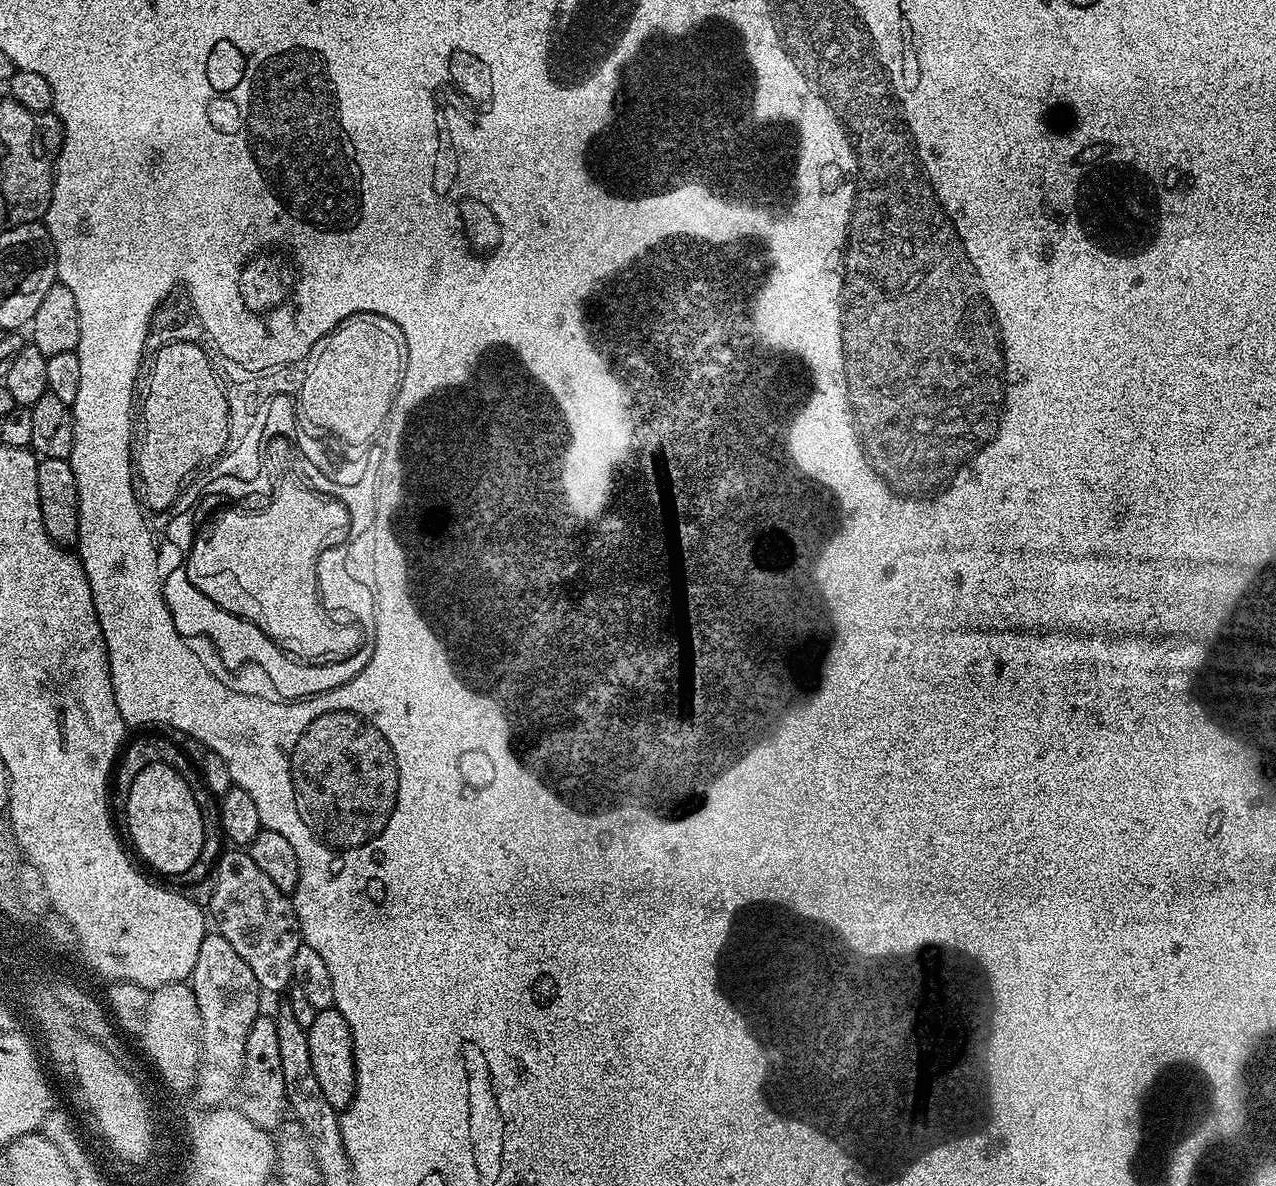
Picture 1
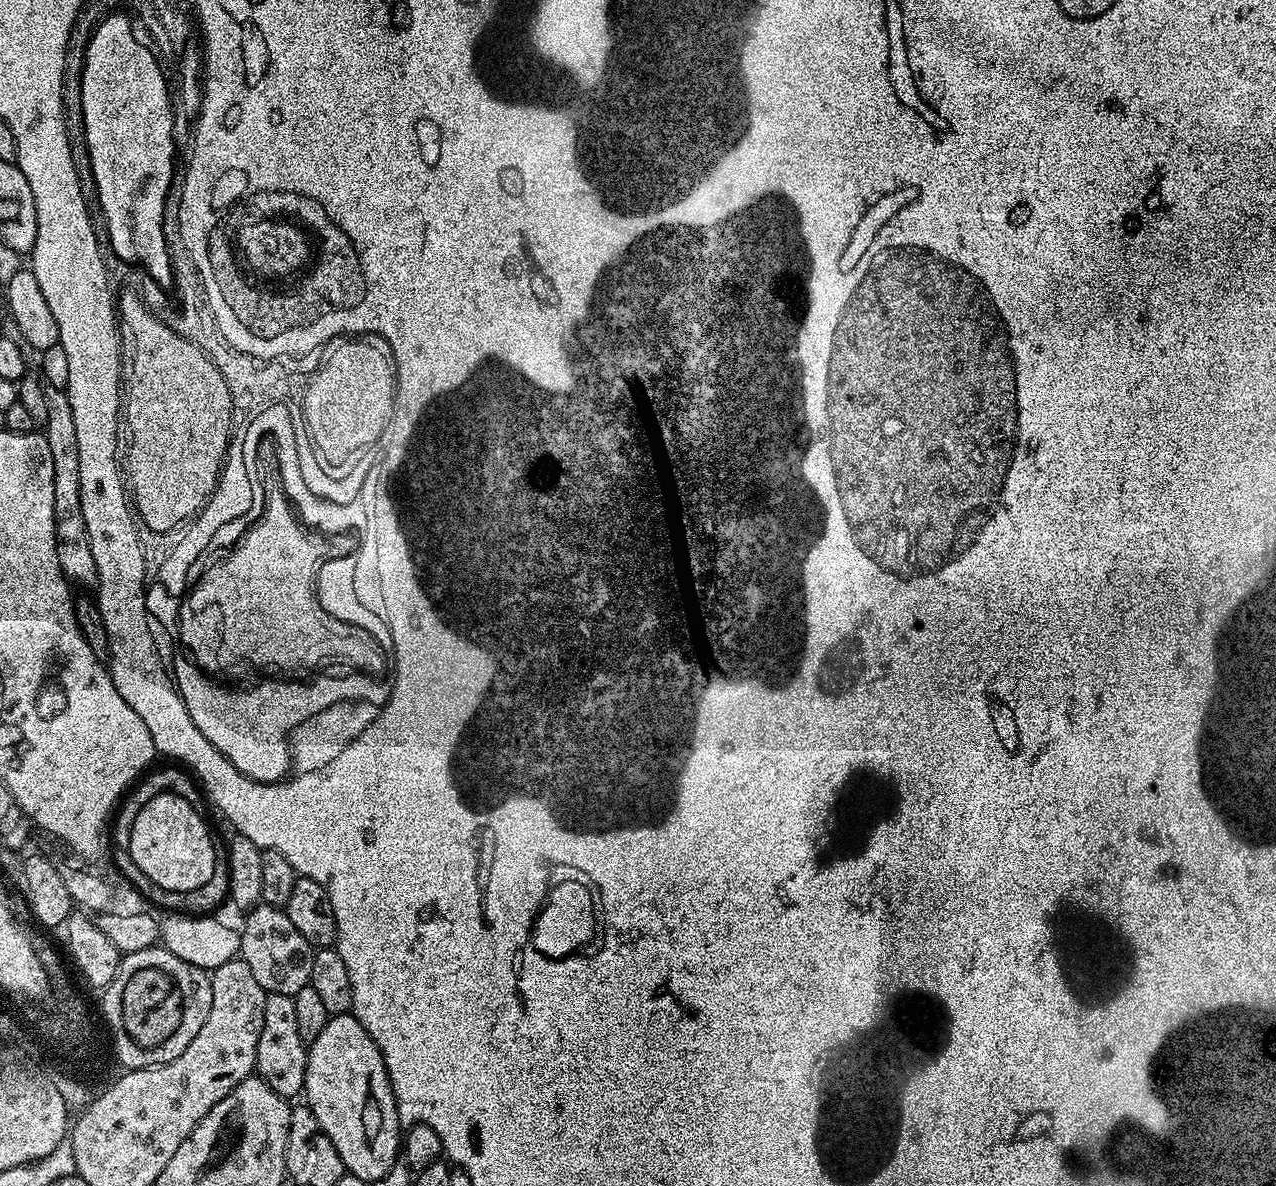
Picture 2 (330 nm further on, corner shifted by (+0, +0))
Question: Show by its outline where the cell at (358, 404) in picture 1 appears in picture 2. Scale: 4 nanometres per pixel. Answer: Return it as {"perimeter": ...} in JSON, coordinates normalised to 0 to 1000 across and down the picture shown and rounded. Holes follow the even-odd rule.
{"perimeter":[[[298,283],[270,285],[261,289],[256,297],[257,301],[252,305],[248,315],[244,315],[241,326],[237,331],[237,349],[240,356],[243,356],[245,368],[252,373],[260,371],[263,377],[263,390],[269,393],[284,376],[296,373],[304,362],[312,341],[312,311],[307,303],[306,292]]]}

